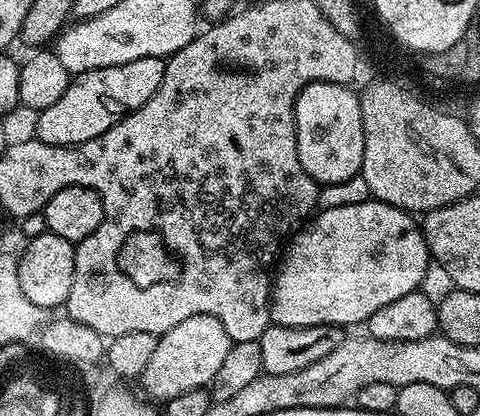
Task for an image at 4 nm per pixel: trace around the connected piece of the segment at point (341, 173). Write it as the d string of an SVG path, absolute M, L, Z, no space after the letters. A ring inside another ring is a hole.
M310 83L294 102L296 153L304 173L325 185L348 181L359 174L364 161L362 100L353 86L344 83Z

